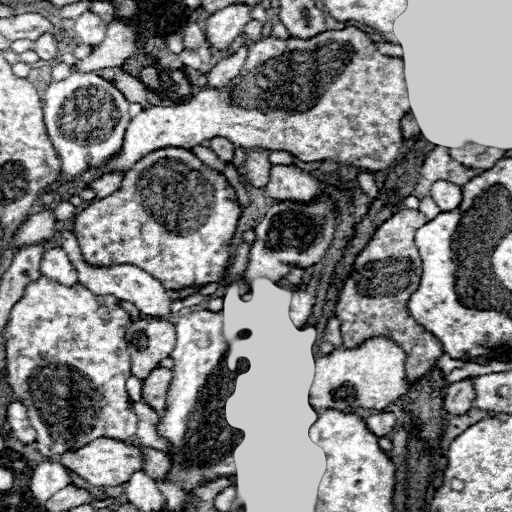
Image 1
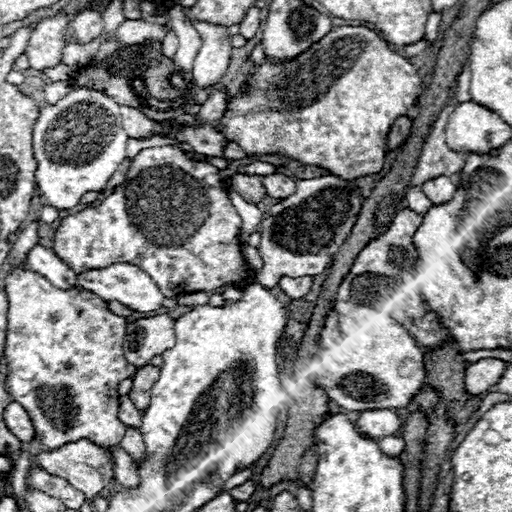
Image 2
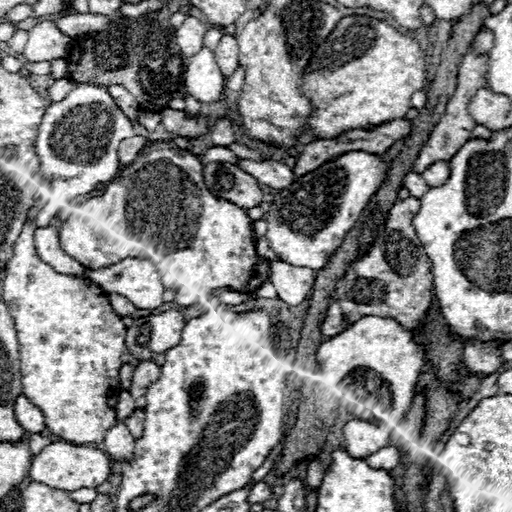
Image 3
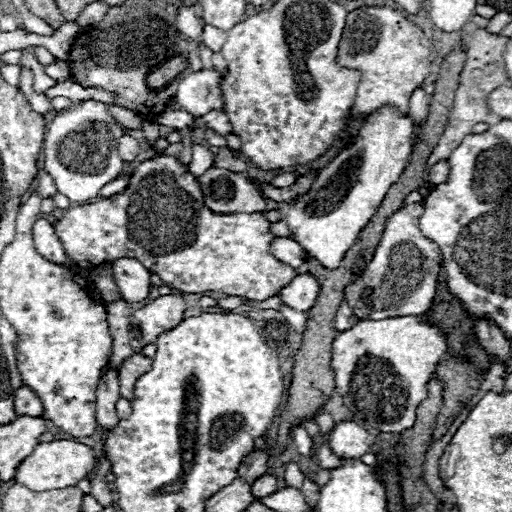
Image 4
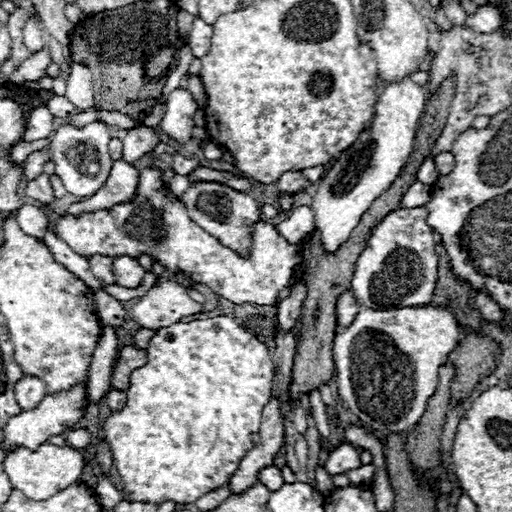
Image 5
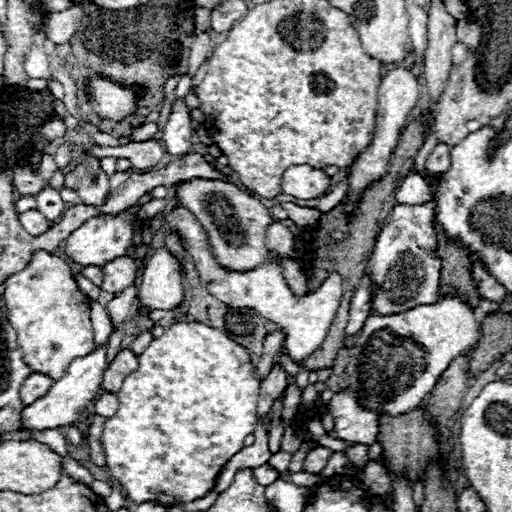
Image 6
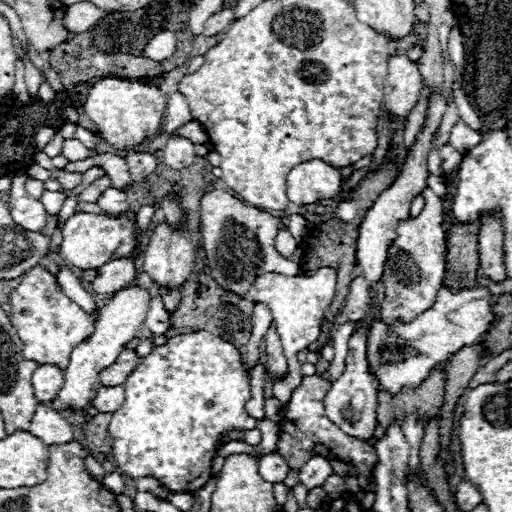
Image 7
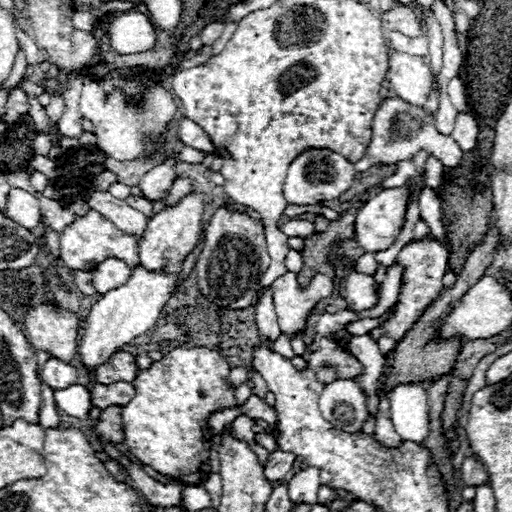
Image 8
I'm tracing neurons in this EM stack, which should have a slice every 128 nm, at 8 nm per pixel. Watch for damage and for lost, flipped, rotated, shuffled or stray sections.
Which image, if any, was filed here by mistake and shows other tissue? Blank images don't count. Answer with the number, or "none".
none

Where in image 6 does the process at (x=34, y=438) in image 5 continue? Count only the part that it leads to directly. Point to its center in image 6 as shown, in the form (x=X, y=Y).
(x=68, y=399)

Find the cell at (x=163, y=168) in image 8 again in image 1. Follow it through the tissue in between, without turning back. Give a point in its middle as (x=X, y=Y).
(x=224, y=28)

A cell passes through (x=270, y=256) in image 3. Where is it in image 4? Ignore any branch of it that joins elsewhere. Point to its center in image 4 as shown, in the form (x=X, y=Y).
(x=287, y=251)

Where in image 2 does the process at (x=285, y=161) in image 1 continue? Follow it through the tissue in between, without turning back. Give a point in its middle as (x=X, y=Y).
(x=256, y=168)

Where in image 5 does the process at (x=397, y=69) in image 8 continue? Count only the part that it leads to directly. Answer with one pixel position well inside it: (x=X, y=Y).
(x=360, y=176)

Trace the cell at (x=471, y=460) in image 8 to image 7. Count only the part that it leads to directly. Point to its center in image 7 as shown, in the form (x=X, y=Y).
(x=468, y=495)

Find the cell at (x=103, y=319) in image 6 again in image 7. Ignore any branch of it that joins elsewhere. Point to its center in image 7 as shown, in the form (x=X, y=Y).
(x=70, y=286)

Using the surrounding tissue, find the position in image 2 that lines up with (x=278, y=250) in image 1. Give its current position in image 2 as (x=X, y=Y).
(x=277, y=253)

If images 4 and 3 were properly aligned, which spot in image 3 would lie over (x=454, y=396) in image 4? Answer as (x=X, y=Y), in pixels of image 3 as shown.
(x=450, y=393)

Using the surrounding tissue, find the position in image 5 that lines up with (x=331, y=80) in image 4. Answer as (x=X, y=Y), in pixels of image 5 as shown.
(x=337, y=75)

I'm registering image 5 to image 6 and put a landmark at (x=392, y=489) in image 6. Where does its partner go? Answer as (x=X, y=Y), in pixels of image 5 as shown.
(x=398, y=498)

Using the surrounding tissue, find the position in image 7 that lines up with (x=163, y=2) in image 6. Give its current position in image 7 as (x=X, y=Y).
(x=160, y=3)

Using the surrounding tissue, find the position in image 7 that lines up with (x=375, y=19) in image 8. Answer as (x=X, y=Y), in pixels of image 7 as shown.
(x=373, y=18)

